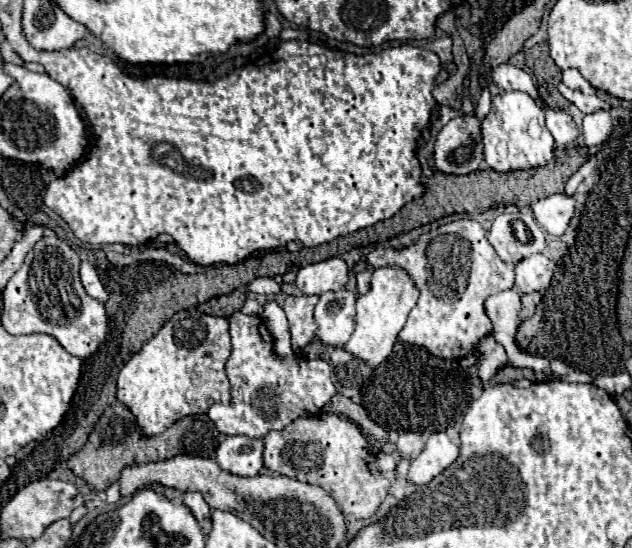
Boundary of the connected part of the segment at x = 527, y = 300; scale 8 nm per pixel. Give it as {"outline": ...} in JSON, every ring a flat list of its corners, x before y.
{"outline":[[534,292,534,294,524,294,524,296,522,296,522,312,520,312,520,318,522,318,522,320,528,320,528,318,534,314,536,304,539,304,541,300,542,296,538,294,538,292]]}

